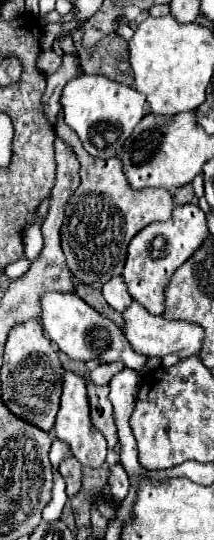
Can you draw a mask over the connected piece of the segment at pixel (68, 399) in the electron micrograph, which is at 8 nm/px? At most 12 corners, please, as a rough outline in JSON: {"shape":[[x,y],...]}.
{"shape":[[63,375],[55,437],[81,465],[103,465],[105,437],[89,419],[85,379]]}

